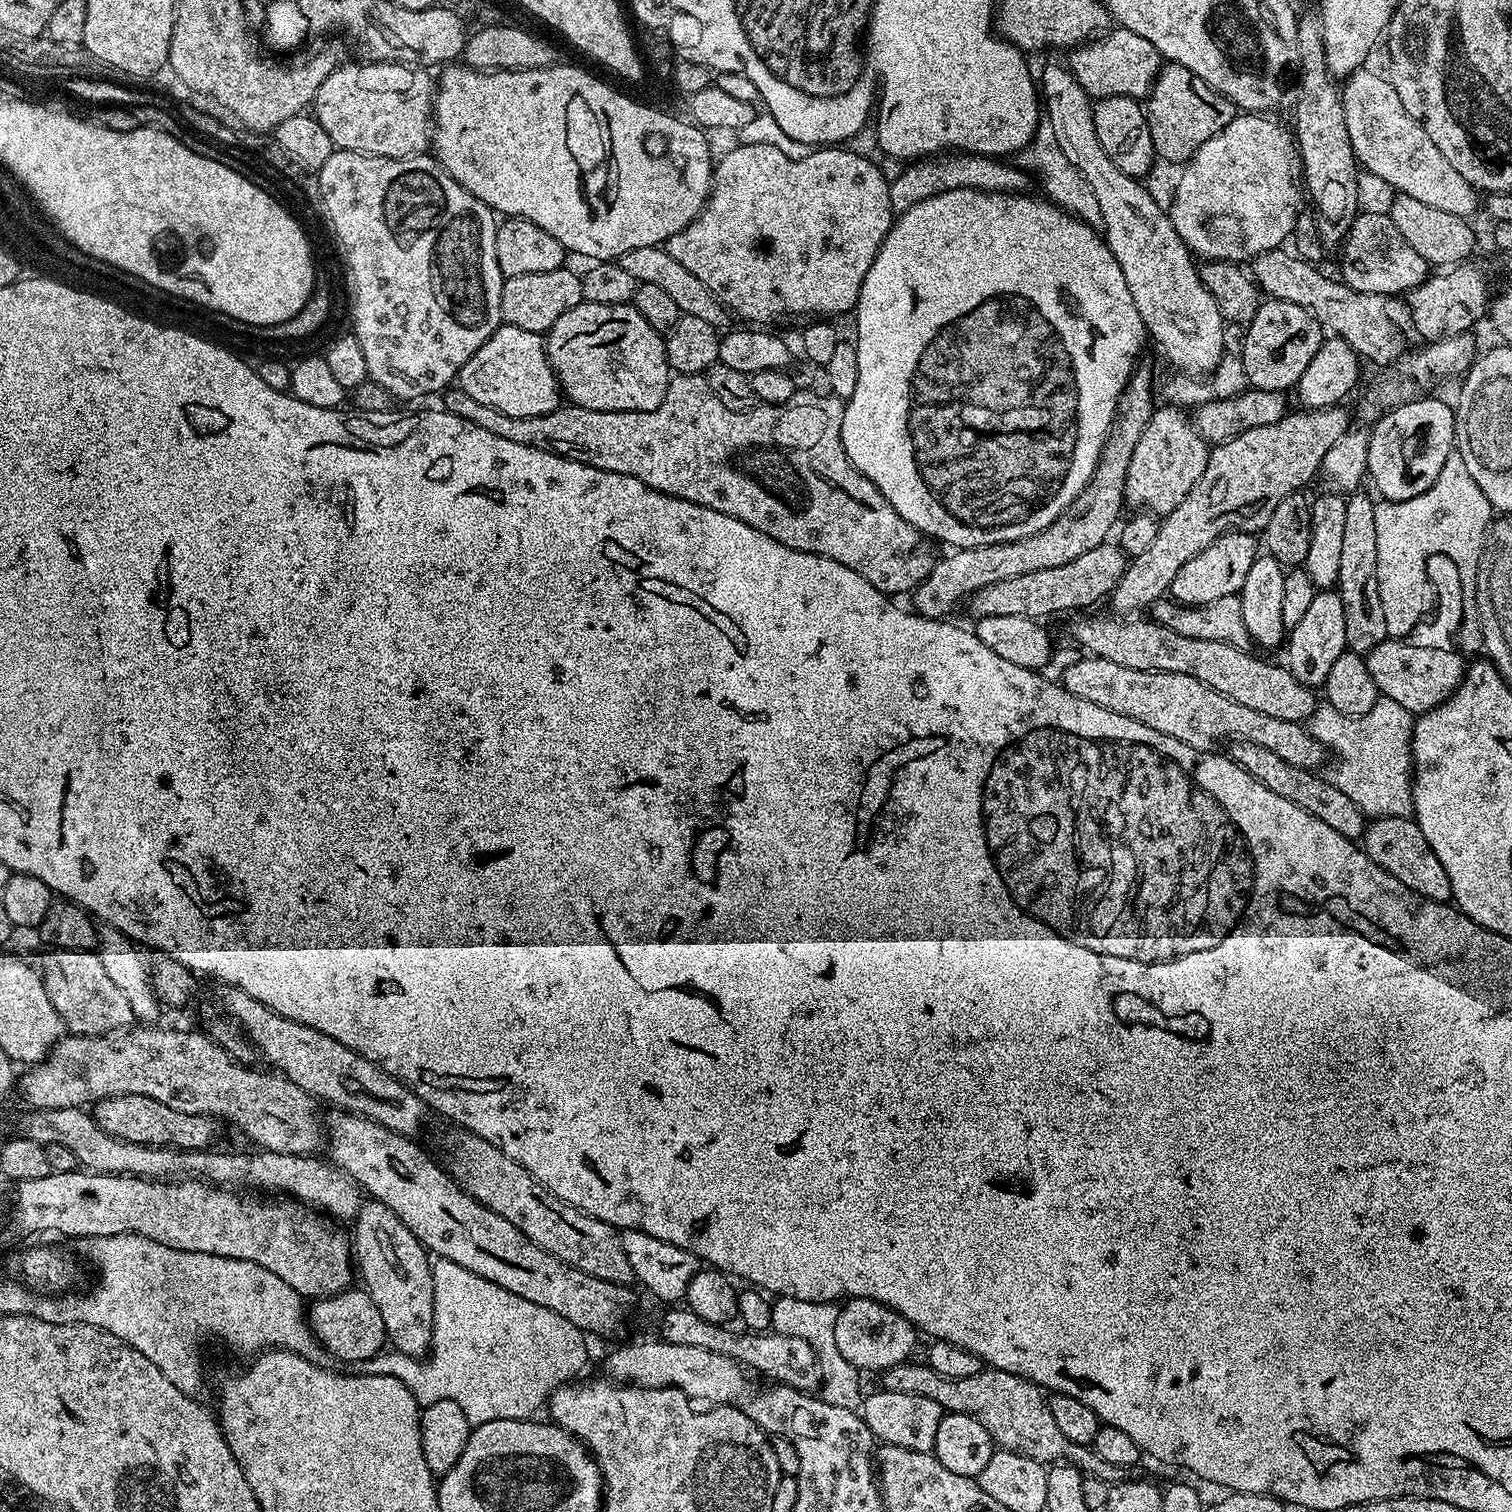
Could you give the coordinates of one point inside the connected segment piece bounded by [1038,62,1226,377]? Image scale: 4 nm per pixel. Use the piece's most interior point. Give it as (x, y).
(1176, 309)

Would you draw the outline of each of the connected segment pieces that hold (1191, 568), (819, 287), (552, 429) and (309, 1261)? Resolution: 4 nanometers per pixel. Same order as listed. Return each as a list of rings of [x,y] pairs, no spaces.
[[[1225,532],[1202,554],[1194,554],[1178,574],[1174,574],[1174,582],[1170,589],[1171,599],[1177,604],[1209,604],[1217,598],[1235,596],[1242,590],[1242,582],[1246,582],[1246,574],[1250,574],[1250,566],[1254,566],[1258,555],[1258,540],[1250,532]]]
[[[737,143],[736,148],[732,148],[724,157],[717,159],[714,164],[714,171],[712,174],[712,188],[708,192],[708,201],[704,203],[704,209],[698,213],[695,220],[691,220],[687,226],[684,227],[678,234],[674,234],[670,239],[665,240],[663,247],[670,254],[670,258],[675,258],[676,261],[682,262],[682,266],[686,266],[686,270],[690,270],[690,274],[695,274],[701,282],[706,282],[708,289],[714,293],[724,303],[725,308],[731,310],[733,313],[736,312],[741,316],[741,321],[751,322],[756,326],[768,326],[771,320],[780,320],[783,316],[804,316],[807,312],[813,312],[813,317],[816,318],[836,318],[832,316],[840,316],[843,312],[851,313],[855,309],[858,298],[860,297],[860,291],[862,290],[862,282],[866,278],[866,274],[870,270],[870,266],[874,262],[874,258],[878,254],[878,250],[882,246],[882,242],[886,238],[886,234],[892,228],[894,223],[894,213],[891,208],[890,202],[890,190],[889,190],[889,181],[882,174],[879,163],[875,159],[859,156],[858,154],[851,151],[848,146],[842,146],[842,148],[836,148],[837,146],[820,146],[809,154],[806,158],[799,158],[797,161],[794,158],[788,158],[786,155],[782,154],[782,151],[778,150],[775,146],[768,145],[746,145]]]
[[[676,374],[669,379],[668,389],[660,405],[649,412],[599,412],[575,406],[561,406],[555,408],[550,414],[538,414],[534,418],[512,418],[510,414],[502,414],[490,406],[482,406],[482,402],[470,398],[470,394],[466,394],[458,386],[449,387],[443,393],[444,404],[442,404],[442,408],[443,411],[454,414],[466,422],[474,422],[478,426],[490,430],[490,434],[498,434],[498,438],[506,438],[506,442],[518,442],[518,446],[530,446],[543,452],[552,452],[555,456],[564,456],[567,460],[582,462],[586,466],[594,466],[598,470],[633,476],[662,494],[677,496],[686,502],[694,502],[706,506],[710,510],[730,514],[730,518],[738,518],[742,522],[746,522],[746,526],[754,526],[754,530],[774,538],[774,542],[782,542],[782,546],[790,546],[794,550],[802,550],[810,554],[825,556],[834,562],[842,562],[842,566],[862,574],[862,578],[866,578],[866,582],[870,582],[870,586],[874,586],[885,594],[893,594],[892,592],[911,593],[930,574],[934,563],[933,541],[918,531],[913,524],[903,520],[898,514],[898,510],[894,510],[894,506],[890,506],[890,502],[886,502],[886,498],[877,490],[874,482],[866,479],[853,466],[842,446],[842,438],[840,437],[845,401],[839,400],[831,394],[823,395],[819,396],[816,392],[797,390],[785,404],[757,403],[756,407],[748,408],[745,412],[735,412],[734,410],[726,410],[726,406],[722,406],[722,402],[718,402],[718,394],[714,394],[714,390],[710,390],[707,375]]]
[[[77,1170],[75,1172],[54,1172],[46,1174],[46,1178],[30,1178],[29,1180],[19,1181],[15,1185],[16,1193],[12,1196],[12,1205],[8,1208],[8,1217],[4,1220],[4,1228],[13,1236],[20,1240],[23,1236],[32,1236],[35,1232],[61,1232],[64,1236],[76,1236],[75,1238],[87,1238],[89,1236],[113,1236],[114,1234],[126,1234],[133,1232],[139,1236],[150,1238],[162,1246],[170,1246],[174,1250],[186,1250],[187,1252],[197,1252],[198,1254],[214,1254],[222,1258],[238,1258],[246,1262],[258,1262],[258,1266],[266,1266],[270,1274],[278,1274],[286,1286],[294,1286],[294,1290],[299,1296],[305,1298],[323,1298],[326,1296],[336,1296],[339,1292],[345,1291],[348,1284],[354,1280],[354,1248],[350,1243],[350,1236],[343,1232],[327,1215],[321,1214],[316,1210],[309,1210],[305,1205],[292,1198],[268,1198],[263,1204],[260,1200],[251,1200],[251,1195],[237,1194],[227,1188],[221,1188],[211,1182],[205,1182],[200,1178],[180,1178],[175,1182],[165,1182],[163,1180],[149,1180],[142,1176],[115,1176],[109,1172],[90,1172],[87,1170]]]

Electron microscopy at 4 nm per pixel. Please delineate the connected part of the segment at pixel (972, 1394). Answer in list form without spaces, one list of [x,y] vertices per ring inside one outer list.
[[[905,1362],[885,1368],[882,1373],[883,1391],[898,1394],[918,1394],[938,1402],[945,1413],[957,1412],[972,1416],[992,1435],[1001,1449],[1034,1458],[1043,1464],[1068,1463],[1087,1476],[1101,1478],[1109,1484],[1119,1483],[1124,1472],[1118,1466],[1103,1461],[1089,1445],[1070,1442],[1062,1430],[1055,1425],[1048,1399],[1039,1385],[1030,1383],[1020,1375],[985,1367],[983,1372],[970,1374],[970,1378],[946,1378],[938,1374],[927,1363]]]

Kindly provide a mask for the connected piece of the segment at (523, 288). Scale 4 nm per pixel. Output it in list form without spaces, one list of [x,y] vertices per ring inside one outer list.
[[[565,266],[558,270],[546,270],[546,274],[518,274],[507,277],[502,286],[501,321],[510,326],[518,326],[518,330],[548,333],[554,326],[554,322],[558,322],[558,318],[562,318],[562,314],[566,314],[566,310],[574,310],[574,306],[585,303],[580,276],[572,273],[570,268]]]

